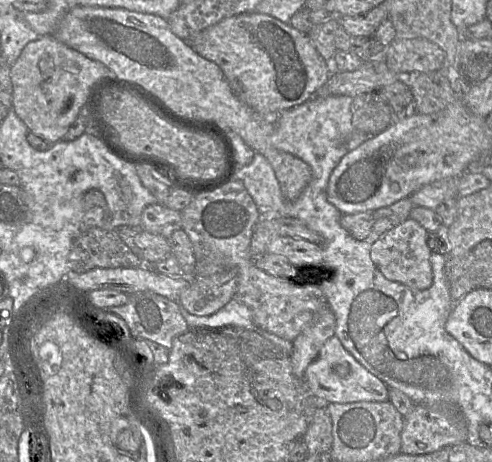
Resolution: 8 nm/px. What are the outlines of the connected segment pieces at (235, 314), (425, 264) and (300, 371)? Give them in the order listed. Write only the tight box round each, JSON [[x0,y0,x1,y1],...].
[[180,297,258,330],[371,218,433,291],[290,301,335,376]]

